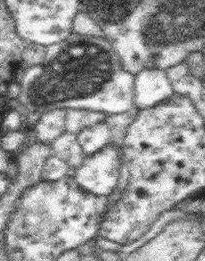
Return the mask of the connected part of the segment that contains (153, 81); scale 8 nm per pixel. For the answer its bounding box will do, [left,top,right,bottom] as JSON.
[133,67,173,111]

